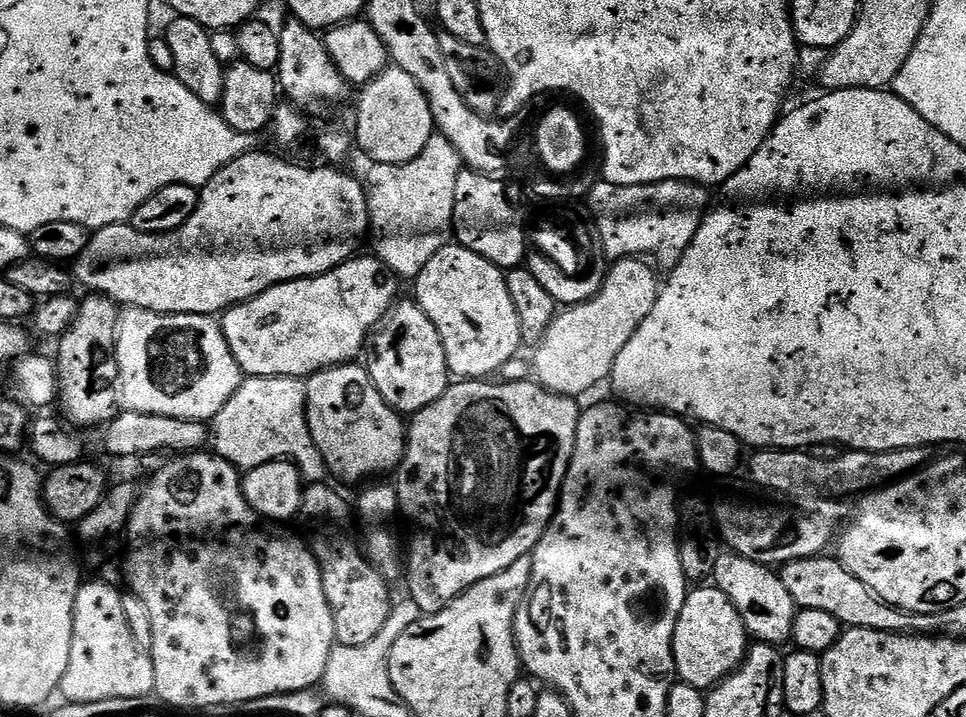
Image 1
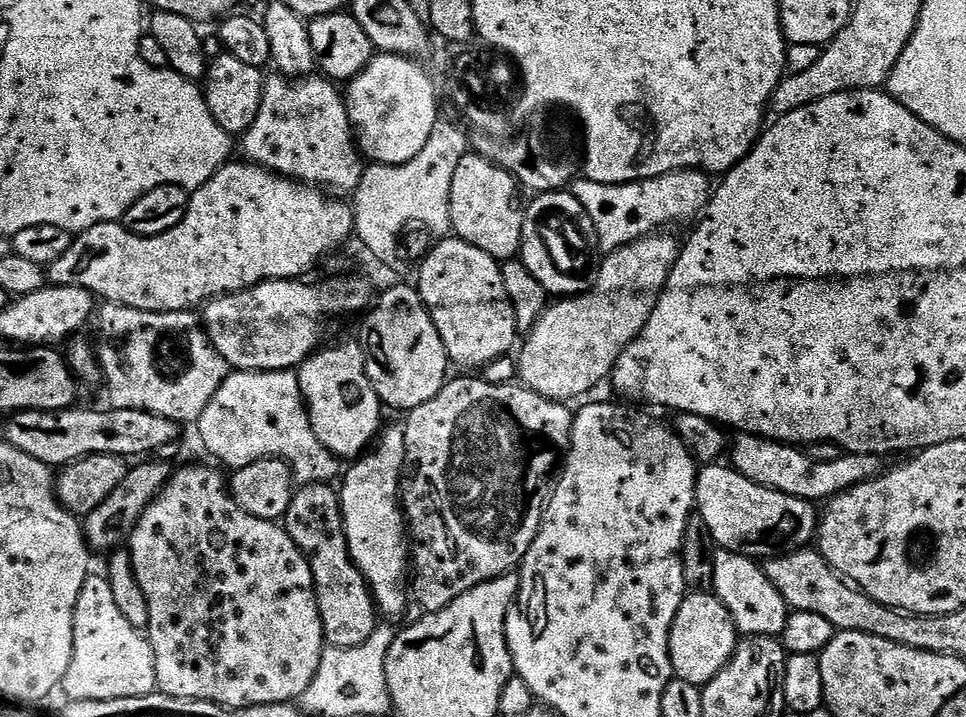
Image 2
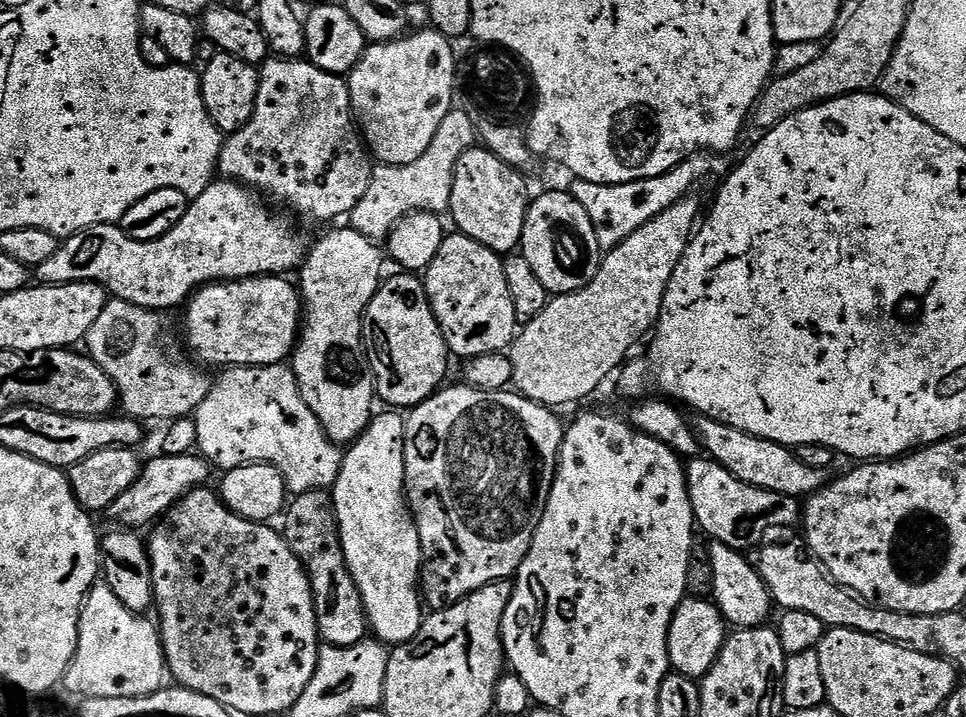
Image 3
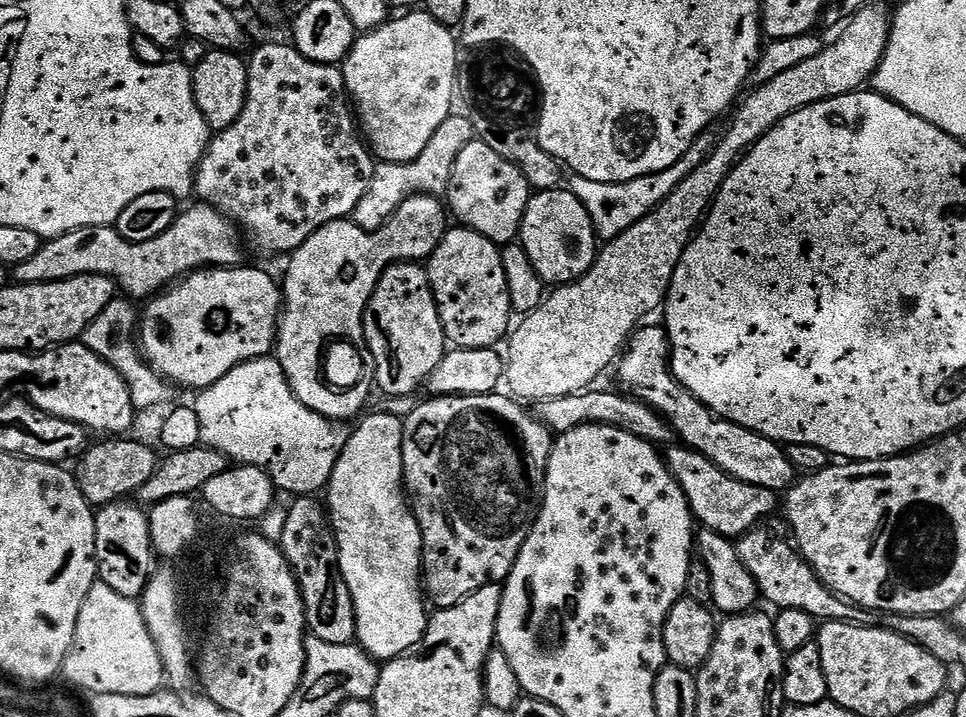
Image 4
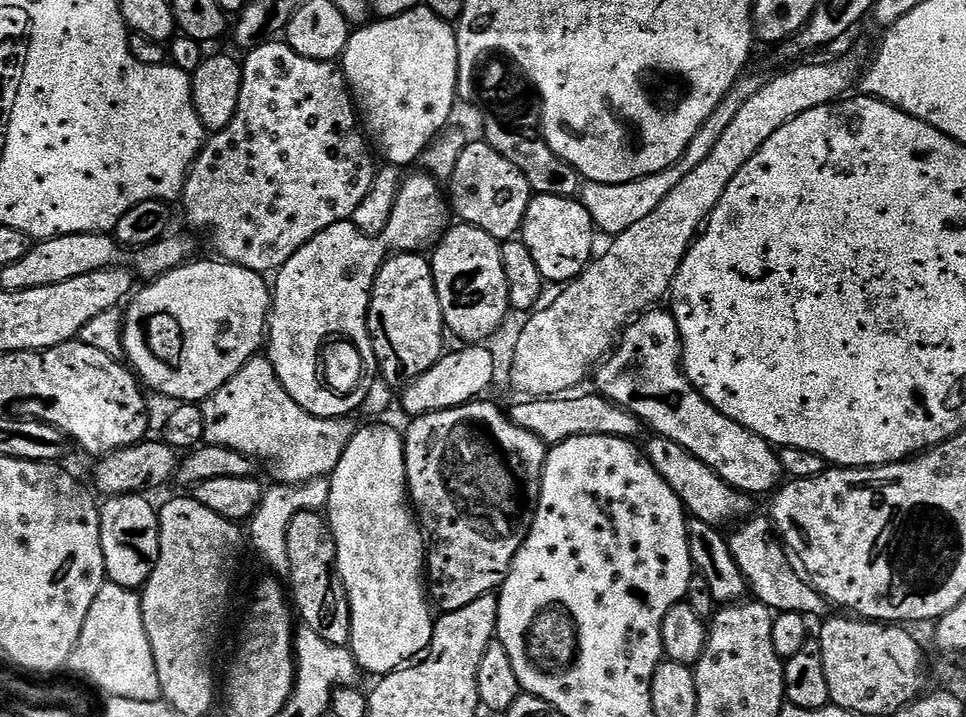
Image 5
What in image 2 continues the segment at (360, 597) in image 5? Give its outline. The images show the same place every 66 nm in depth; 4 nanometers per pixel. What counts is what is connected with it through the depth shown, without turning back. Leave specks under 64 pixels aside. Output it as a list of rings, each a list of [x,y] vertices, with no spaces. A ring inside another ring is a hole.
[[[399,423],[397,425],[392,424],[388,429],[387,428],[388,425],[379,433],[374,447],[359,457],[359,459],[349,467],[353,467],[349,472],[347,469],[347,471],[343,473],[342,481],[344,480],[344,485],[339,485],[338,495],[340,498],[340,509],[344,515],[344,533],[348,539],[348,552],[352,555],[352,560],[356,563],[357,568],[360,569],[361,574],[364,575],[364,579],[368,581],[369,588],[372,589],[372,597],[376,599],[376,607],[379,615],[384,618],[392,618],[388,616],[402,615],[408,608],[408,600],[410,604],[410,536],[406,531],[406,521],[402,511],[402,477],[406,471],[406,438],[404,437],[404,429]]]

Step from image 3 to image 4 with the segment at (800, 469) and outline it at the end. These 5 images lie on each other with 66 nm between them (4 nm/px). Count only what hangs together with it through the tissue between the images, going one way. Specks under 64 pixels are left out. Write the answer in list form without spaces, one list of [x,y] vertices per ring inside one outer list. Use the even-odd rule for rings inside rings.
[[[660,326],[648,327],[641,327],[633,335],[618,361],[619,387],[632,399],[641,400],[646,406],[662,414],[687,447],[710,458],[710,462],[714,462],[714,466],[722,469],[727,476],[777,494],[791,488],[798,473],[790,462],[787,451],[777,441],[723,420],[702,402],[698,402],[698,398],[694,398],[694,394],[690,394],[690,390],[683,388],[672,376],[667,332]]]

